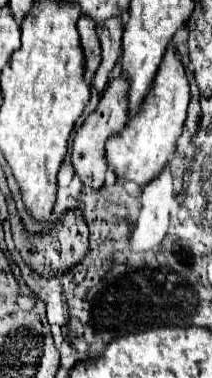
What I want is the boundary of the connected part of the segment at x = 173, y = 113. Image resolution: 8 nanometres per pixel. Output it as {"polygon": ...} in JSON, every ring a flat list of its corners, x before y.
{"polygon":[[170,43,166,49,166,57,162,59,162,65,154,77,154,85,150,87,150,93,144,97,138,113,128,119,118,137,110,137,110,141,106,141,106,157,108,163,114,165,114,173,120,183,134,183,138,187,144,187,172,159,172,153,176,151,176,141,186,121,188,101,190,87,186,71,180,53]]}

